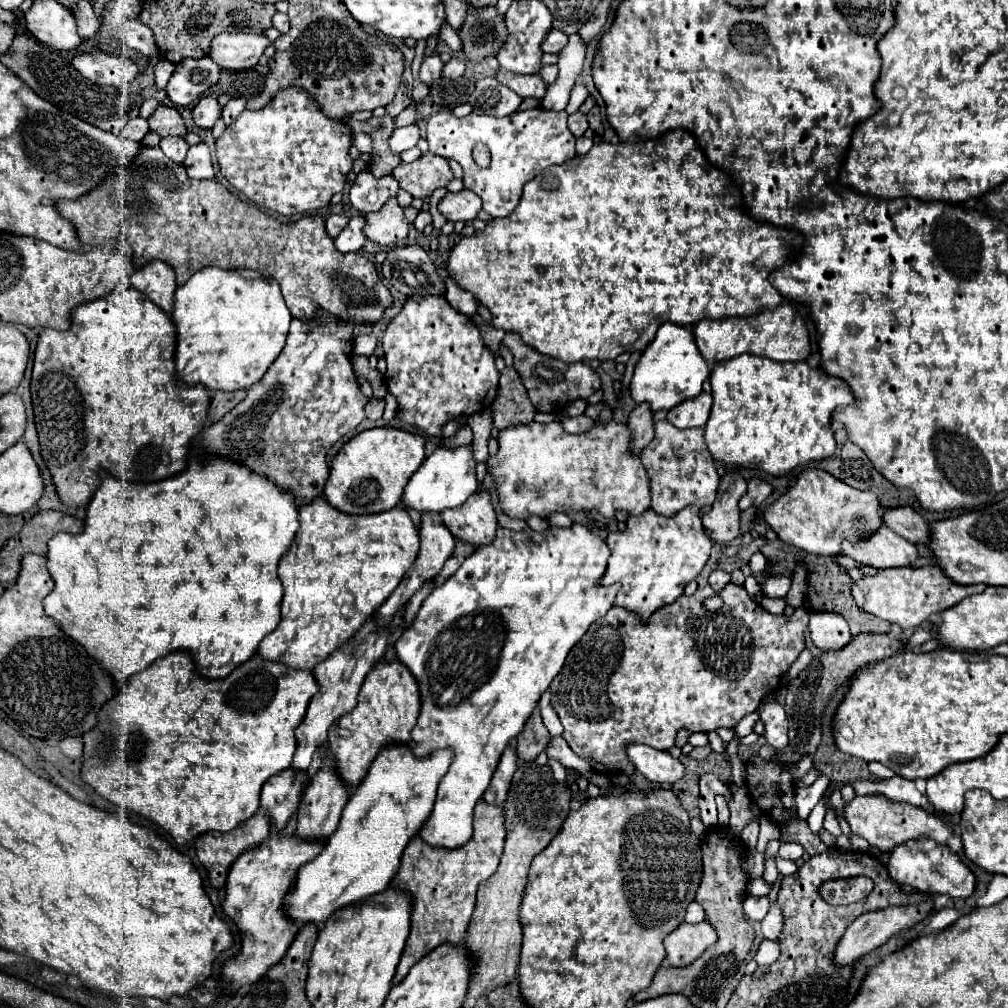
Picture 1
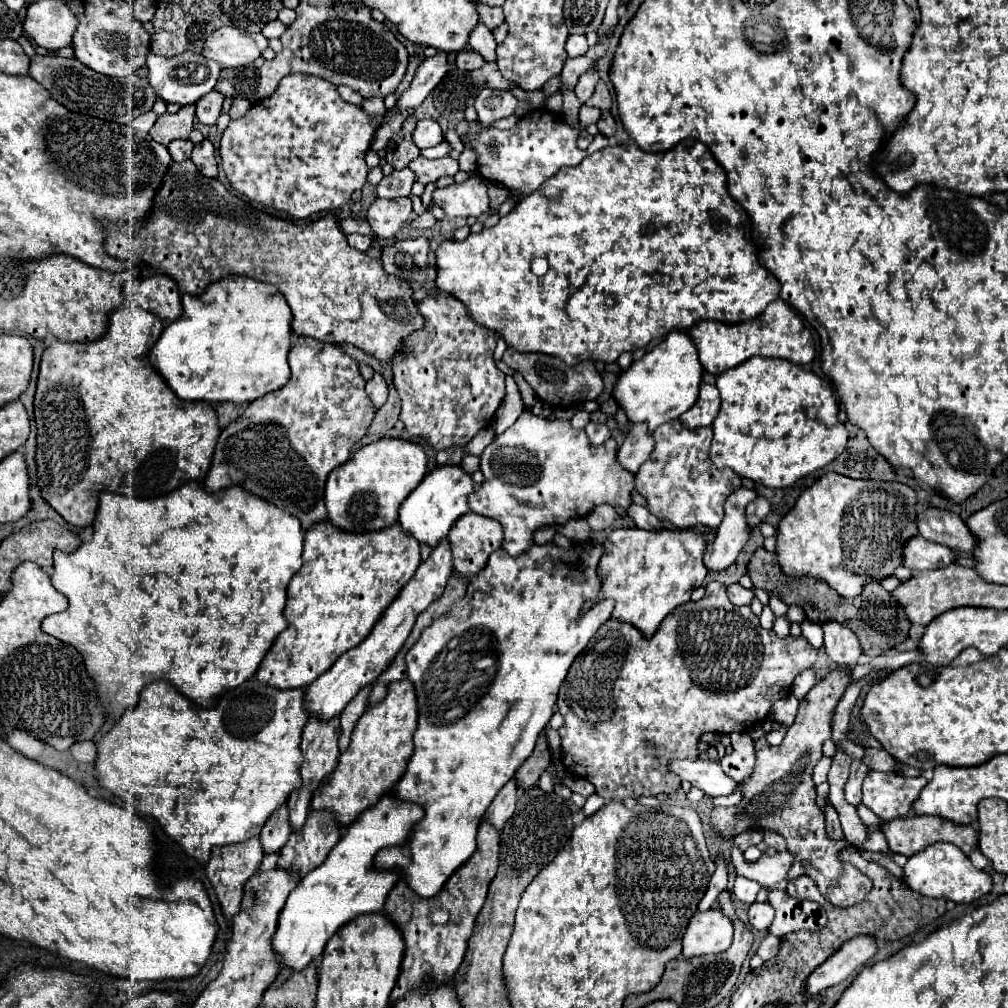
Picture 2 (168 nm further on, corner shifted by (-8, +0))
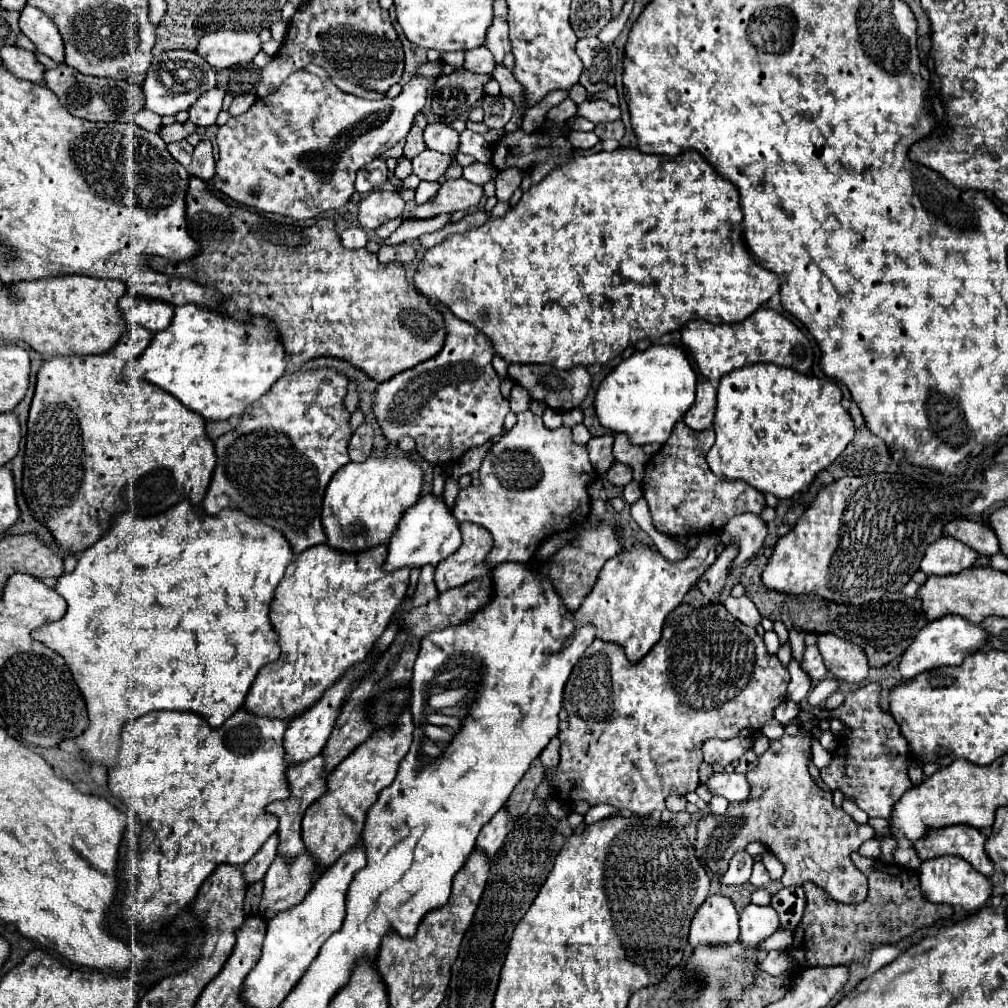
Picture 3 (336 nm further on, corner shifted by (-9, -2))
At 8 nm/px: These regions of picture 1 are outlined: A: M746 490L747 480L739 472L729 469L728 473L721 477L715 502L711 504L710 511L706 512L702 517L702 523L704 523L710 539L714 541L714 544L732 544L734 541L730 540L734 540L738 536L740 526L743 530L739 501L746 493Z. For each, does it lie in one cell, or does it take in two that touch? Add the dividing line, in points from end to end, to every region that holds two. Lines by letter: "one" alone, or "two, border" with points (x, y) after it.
A: one

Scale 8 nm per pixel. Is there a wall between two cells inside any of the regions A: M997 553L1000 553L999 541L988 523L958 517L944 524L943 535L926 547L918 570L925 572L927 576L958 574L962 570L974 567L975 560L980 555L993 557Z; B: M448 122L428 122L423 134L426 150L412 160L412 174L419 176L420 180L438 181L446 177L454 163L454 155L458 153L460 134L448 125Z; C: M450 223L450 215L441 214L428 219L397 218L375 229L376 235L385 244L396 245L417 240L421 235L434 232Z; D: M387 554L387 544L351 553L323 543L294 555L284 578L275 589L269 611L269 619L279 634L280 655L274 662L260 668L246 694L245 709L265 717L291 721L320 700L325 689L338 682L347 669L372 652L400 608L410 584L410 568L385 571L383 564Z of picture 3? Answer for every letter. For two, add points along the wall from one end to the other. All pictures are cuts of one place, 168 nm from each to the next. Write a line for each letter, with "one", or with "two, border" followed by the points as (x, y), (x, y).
A: two, border (943, 535), (946, 534), (962, 541), (979, 555)
B: two, border (426, 149), (429, 148), (453, 155)
C: two, border (405, 217), (394, 230), (382, 241)
D: one

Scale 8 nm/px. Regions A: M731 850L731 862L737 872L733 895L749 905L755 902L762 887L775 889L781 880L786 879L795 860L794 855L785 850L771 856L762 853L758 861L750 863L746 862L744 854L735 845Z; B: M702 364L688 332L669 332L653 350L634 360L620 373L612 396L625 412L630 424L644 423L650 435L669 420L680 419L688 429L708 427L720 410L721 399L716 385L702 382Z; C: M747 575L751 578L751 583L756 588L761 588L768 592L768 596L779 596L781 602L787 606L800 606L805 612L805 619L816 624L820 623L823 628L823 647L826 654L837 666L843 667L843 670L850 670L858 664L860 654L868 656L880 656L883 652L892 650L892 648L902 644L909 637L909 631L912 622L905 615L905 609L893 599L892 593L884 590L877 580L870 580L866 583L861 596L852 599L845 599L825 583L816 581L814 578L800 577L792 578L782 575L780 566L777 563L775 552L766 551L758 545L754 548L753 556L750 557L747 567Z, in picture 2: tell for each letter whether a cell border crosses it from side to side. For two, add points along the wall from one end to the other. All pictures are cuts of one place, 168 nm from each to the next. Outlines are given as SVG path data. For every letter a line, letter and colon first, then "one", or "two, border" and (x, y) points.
A: two, border (737, 875), (754, 879), (762, 886)
B: two, border (701, 380), (698, 387), (697, 400), (679, 418)
C: two, border (821, 624), (829, 620), (842, 623), (855, 635), (863, 652)

